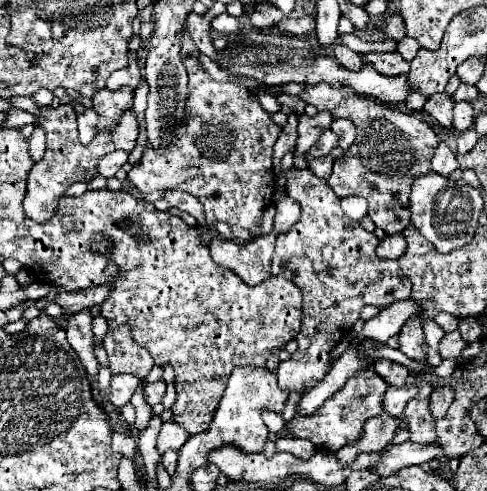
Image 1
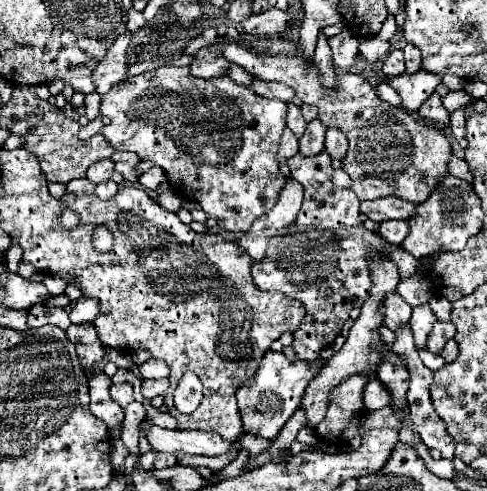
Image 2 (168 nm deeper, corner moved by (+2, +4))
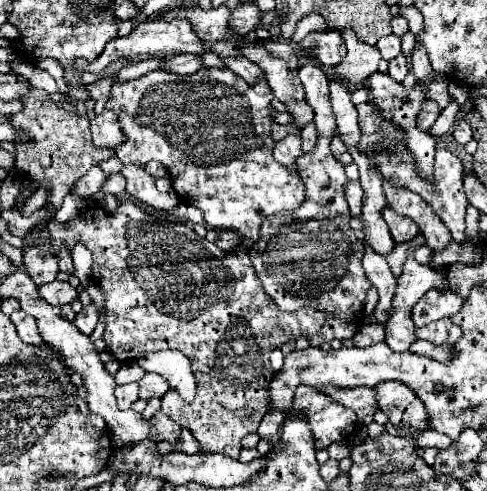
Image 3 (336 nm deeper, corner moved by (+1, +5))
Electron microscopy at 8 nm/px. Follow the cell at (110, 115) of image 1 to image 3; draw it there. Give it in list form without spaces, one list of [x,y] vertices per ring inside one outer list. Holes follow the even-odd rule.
[[[202,68],[190,76],[148,72],[142,78],[114,84],[106,108],[118,114],[120,126],[126,134],[126,142],[116,148],[116,156],[124,164],[136,166],[146,166],[150,160],[158,160],[168,168],[172,186],[180,200],[200,208],[208,228],[236,230],[256,242],[264,218],[294,210],[304,202],[302,180],[288,172],[272,156],[272,98],[274,94],[266,80],[250,86],[236,74],[222,74],[222,68]]]

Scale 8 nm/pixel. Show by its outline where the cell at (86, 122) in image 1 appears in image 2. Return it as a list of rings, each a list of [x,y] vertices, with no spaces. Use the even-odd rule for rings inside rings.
[[[97,117],[97,119],[89,121],[87,125],[83,125],[83,127],[81,127],[81,131],[79,131],[79,139],[81,139],[81,141],[85,141],[85,139],[93,137],[95,133],[99,133],[99,129],[101,129],[103,125],[105,125],[105,119],[103,119],[103,117]]]

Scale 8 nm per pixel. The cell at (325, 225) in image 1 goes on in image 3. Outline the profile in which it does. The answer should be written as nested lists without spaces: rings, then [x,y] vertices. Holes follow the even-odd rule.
[[[308,60],[298,70],[298,74],[300,74],[300,80],[306,90],[306,102],[314,110],[314,124],[318,128],[316,148],[312,152],[300,156],[296,162],[300,168],[302,182],[306,186],[306,198],[304,198],[302,206],[292,210],[290,214],[276,214],[276,216],[266,218],[266,222],[260,228],[260,240],[250,250],[250,258],[256,268],[258,278],[262,280],[266,294],[276,302],[278,308],[298,310],[298,306],[310,306],[310,308],[324,312],[326,324],[322,326],[320,334],[316,338],[308,338],[312,346],[322,346],[324,342],[332,342],[334,338],[346,340],[356,334],[358,324],[360,326],[364,324],[364,298],[366,298],[366,292],[372,288],[372,284],[362,270],[362,250],[364,250],[362,242],[354,236],[354,230],[350,228],[350,210],[348,210],[348,202],[346,202],[346,194],[344,194],[348,176],[344,172],[344,164],[338,162],[334,158],[334,154],[330,152],[330,136],[334,138],[334,134],[336,134],[336,122],[334,122],[330,96],[328,96],[330,94],[328,92],[328,76],[314,60]],[[284,246],[306,246],[306,248],[304,248],[302,256],[298,252],[296,260],[292,262],[292,260],[284,260]]]

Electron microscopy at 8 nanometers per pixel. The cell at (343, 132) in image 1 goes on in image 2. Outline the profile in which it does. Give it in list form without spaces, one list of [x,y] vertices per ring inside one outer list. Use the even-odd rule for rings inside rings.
[[[327,129],[327,137],[325,137],[325,151],[329,151],[329,155],[333,159],[343,159],[343,155],[347,153],[347,137],[341,129]]]

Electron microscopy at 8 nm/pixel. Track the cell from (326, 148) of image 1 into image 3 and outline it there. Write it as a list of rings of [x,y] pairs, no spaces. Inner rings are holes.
[[[310,122],[310,124],[302,130],[302,150],[304,150],[304,152],[312,152],[314,146],[316,146],[316,140],[318,140],[318,132],[316,132],[314,122]]]

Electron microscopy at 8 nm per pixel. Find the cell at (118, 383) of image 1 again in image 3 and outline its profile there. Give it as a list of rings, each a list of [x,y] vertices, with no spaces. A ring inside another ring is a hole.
[[[138,384],[116,386],[114,394],[116,394],[116,400],[118,400],[118,408],[120,408],[120,410],[126,410],[126,408],[130,408],[132,402],[138,400]]]

